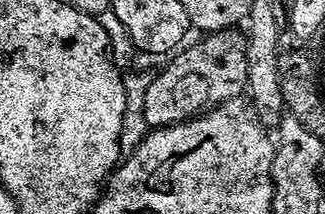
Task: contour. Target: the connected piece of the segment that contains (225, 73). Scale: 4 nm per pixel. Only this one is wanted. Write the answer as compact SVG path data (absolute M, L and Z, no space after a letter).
M239 29L214 30L200 36L197 42L191 42L167 59L168 67L161 74L151 75L144 106L145 122L150 128L194 118L205 108L215 108L245 93L248 85L246 38Z

